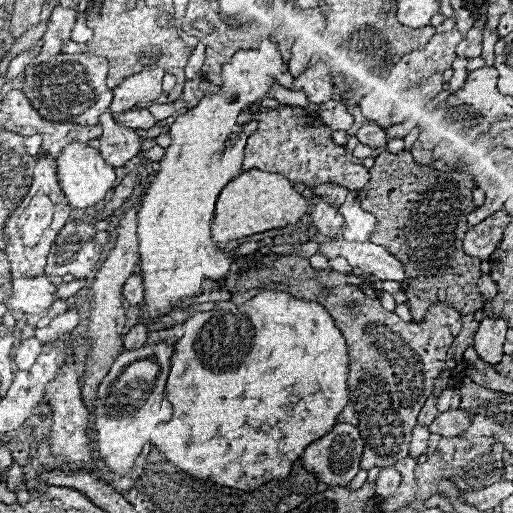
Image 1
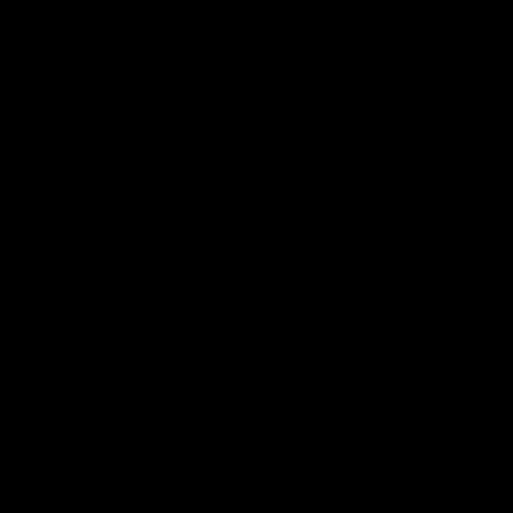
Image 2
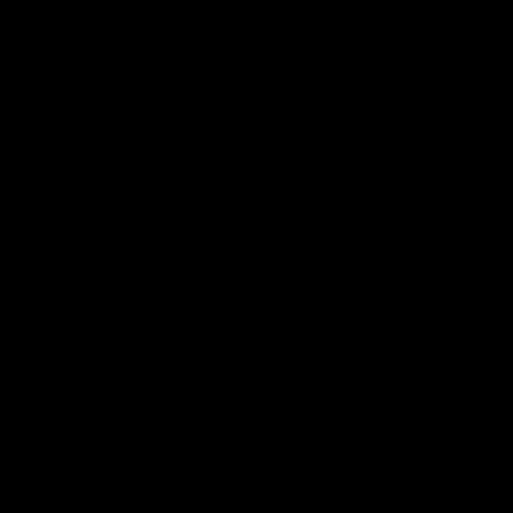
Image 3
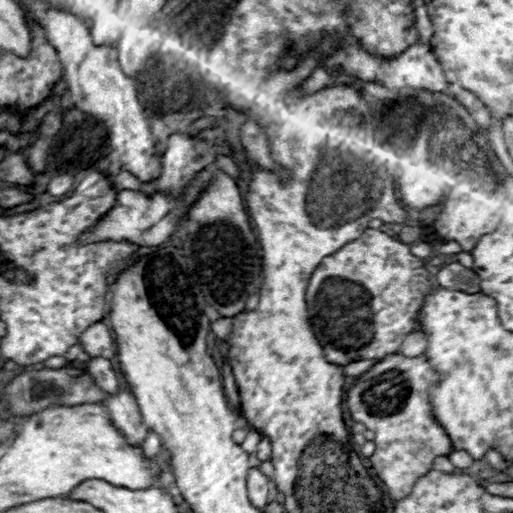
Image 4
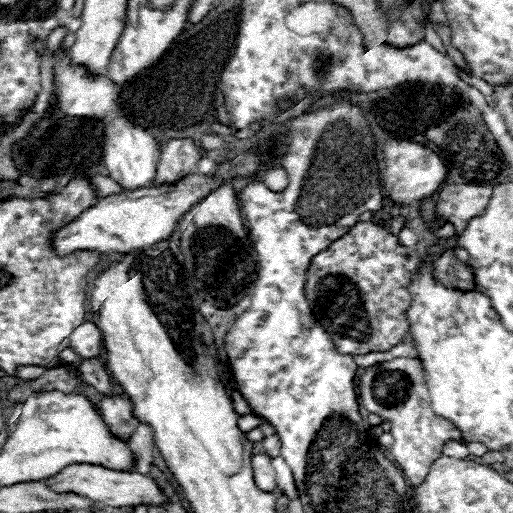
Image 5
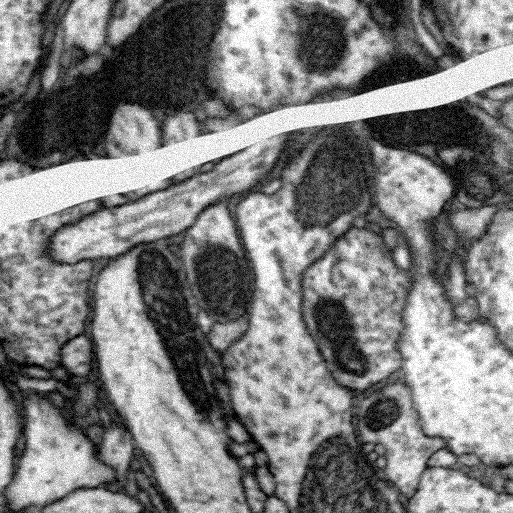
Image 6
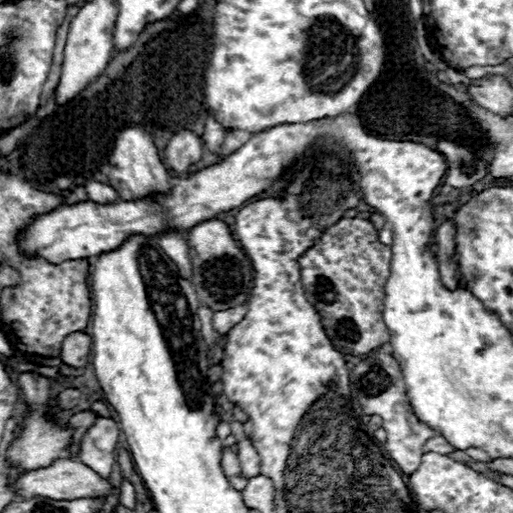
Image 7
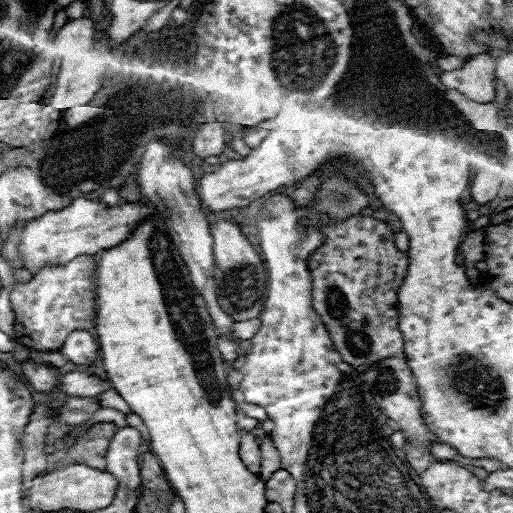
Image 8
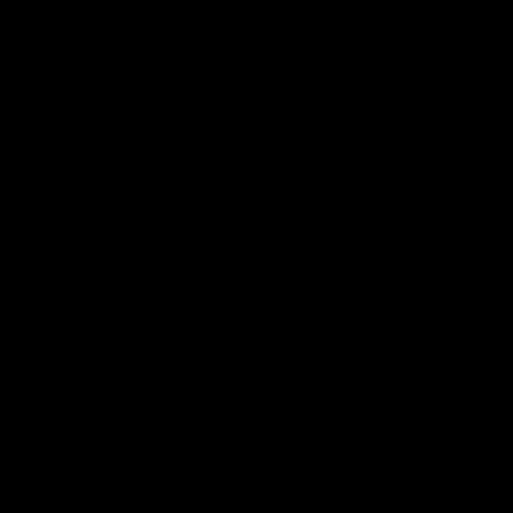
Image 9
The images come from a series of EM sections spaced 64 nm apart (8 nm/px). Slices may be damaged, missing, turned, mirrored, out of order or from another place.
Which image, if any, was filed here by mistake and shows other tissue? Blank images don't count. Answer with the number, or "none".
1

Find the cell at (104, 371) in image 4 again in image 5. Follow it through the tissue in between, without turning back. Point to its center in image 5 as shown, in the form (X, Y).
(94, 372)

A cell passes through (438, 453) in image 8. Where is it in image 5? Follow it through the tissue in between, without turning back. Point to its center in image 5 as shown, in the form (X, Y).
(457, 449)

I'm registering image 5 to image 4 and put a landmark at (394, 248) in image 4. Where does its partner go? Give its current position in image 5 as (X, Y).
(388, 241)

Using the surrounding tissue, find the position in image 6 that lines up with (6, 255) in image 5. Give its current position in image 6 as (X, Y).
(16, 259)

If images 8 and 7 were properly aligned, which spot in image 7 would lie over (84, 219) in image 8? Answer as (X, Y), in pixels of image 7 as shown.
(67, 220)

